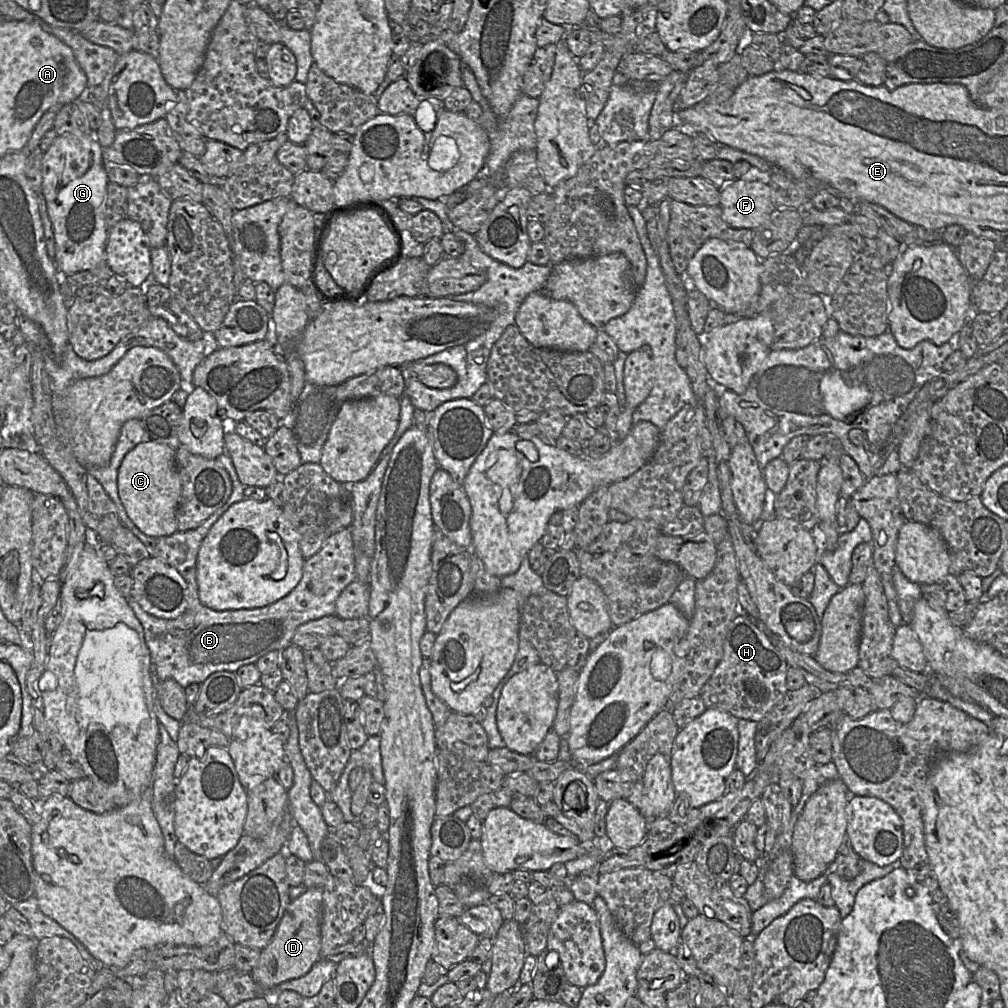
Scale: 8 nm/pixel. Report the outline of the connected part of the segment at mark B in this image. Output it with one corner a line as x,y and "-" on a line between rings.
227,453
219,455
216,460
232,481
232,493
226,503
197,528
177,530
169,536
159,537
153,550
149,550
150,556
177,569
187,582
186,610
176,619
162,619
144,611
132,597
126,598
143,627
146,646
159,682
172,678
186,688
191,684
201,685
214,672
235,673
241,666
255,664
266,653
281,651
292,644
295,631
301,624
334,615
337,598
351,582
359,580
369,584
375,550
376,509
389,459
390,455
383,456
366,479
349,484
351,525
326,538
320,550
305,560
302,578
289,594
262,608
215,611
199,601
196,582
198,551
213,524
230,506
245,498
245,486
239,481
230,456

